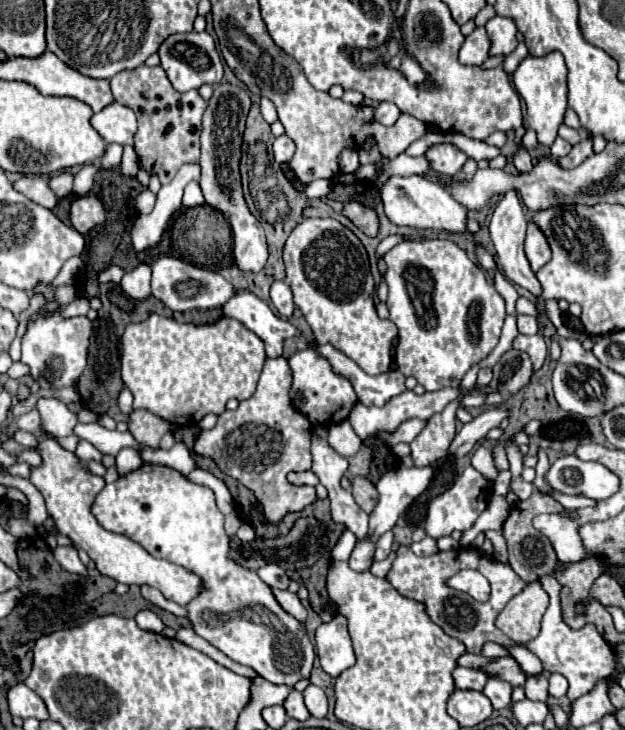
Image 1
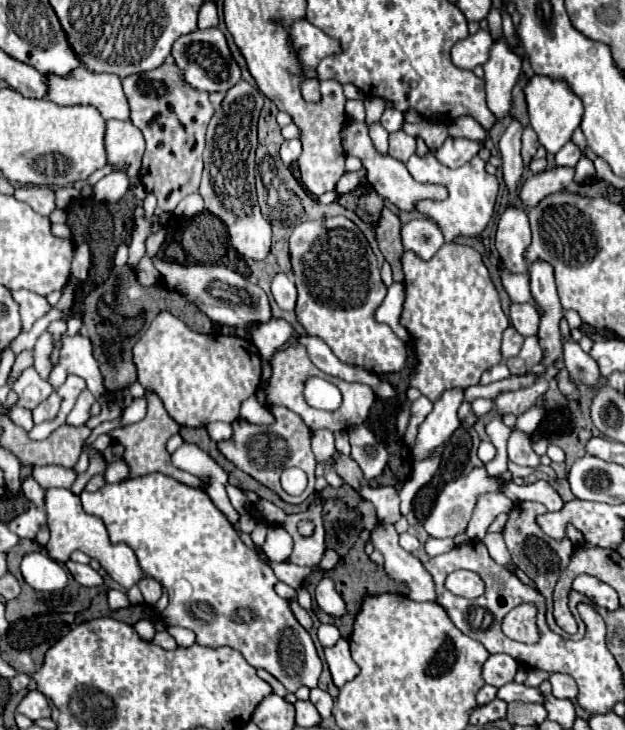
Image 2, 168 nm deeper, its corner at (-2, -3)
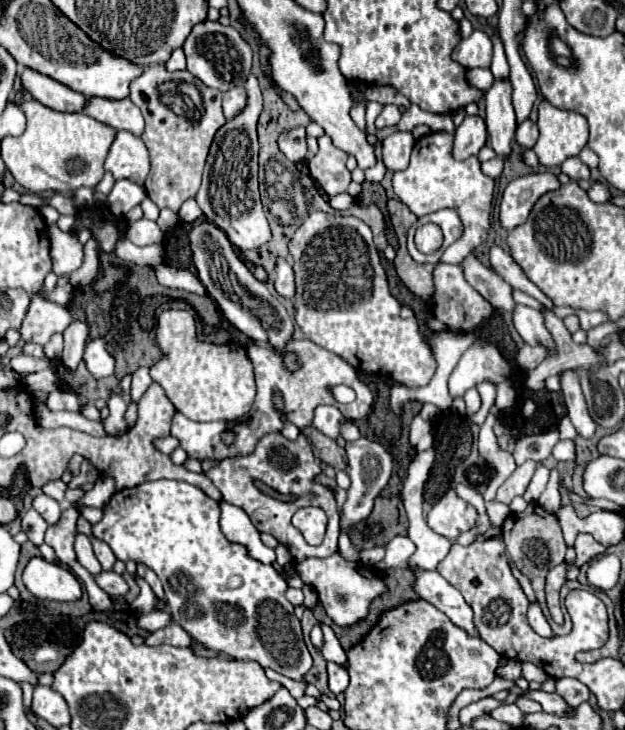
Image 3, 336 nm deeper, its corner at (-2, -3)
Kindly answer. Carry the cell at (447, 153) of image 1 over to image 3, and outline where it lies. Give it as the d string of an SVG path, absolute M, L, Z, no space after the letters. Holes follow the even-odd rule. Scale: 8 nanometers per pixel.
M467 115L465 121L455 131L455 159L467 159L471 155L477 155L479 149L487 141L487 129L485 119L479 115Z

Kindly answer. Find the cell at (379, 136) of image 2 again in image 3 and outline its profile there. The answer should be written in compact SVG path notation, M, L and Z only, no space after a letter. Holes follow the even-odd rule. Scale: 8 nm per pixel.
M367 101L367 107L365 107L365 117L367 117L367 131L369 133L375 133L375 119L377 115L381 113L383 105L381 103L373 103L373 101Z

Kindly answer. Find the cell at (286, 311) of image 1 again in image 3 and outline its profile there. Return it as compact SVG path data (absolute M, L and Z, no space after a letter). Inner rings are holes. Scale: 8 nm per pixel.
M277 257L277 261L275 261L275 289L281 297L287 297L287 299L293 299L293 295L295 295L293 267L283 257Z

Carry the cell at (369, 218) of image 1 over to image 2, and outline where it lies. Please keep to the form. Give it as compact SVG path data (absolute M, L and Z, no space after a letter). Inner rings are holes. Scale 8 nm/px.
M385 207L381 211L377 225L375 225L375 239L377 239L377 245L379 245L385 261L393 269L395 281L403 281L403 271L401 271L401 263L399 263L399 255L403 253L403 245L399 239L399 231L401 231L401 223L399 223L397 215Z

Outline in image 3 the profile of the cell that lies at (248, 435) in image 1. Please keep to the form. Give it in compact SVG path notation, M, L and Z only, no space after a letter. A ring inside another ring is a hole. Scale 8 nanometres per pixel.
M275 433L275 435L265 435L259 441L259 447L255 449L255 453L245 455L243 459L223 459L219 465L215 465L213 469L207 471L207 477L223 493L223 499L227 503L241 507L251 517L253 525L261 533L267 533L269 531L279 543L287 545L289 551L291 551L291 555L293 555L293 559L299 561L299 559L307 559L311 555L315 555L315 557L327 557L327 555L333 555L337 551L337 539L339 539L337 501L335 501L333 489L323 487L321 483L315 483L315 477L319 473L321 473L321 467L315 463L313 451L311 451L307 439L303 439L303 435L299 435L299 439L293 443L293 441L285 439L281 433ZM257 479L263 481L267 487L283 493L283 495L295 495L297 501L285 503L285 501L277 501L273 497L263 495L255 487L255 481ZM307 505L315 505L315 507L321 507L327 513L333 513L333 523L327 525L325 541L319 547L307 545L307 541L303 539L303 535L291 525L291 515L299 507L307 507ZM267 513L269 513L269 523L267 523Z

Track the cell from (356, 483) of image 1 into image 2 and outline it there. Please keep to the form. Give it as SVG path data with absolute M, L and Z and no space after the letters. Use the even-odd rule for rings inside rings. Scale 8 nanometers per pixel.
M339 455L339 459L335 461L335 471L337 471L339 477L341 477L347 485L351 485L353 489L359 489L359 487L367 485L367 481L365 481L359 465L357 465L351 457Z

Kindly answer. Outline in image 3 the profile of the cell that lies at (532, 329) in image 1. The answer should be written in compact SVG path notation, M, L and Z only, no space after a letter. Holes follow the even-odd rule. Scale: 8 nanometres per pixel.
M467 255L463 261L461 261L461 267L463 267L463 273L465 273L465 279L467 283L479 291L495 309L501 309L501 311L513 311L515 307L515 301L511 297L511 285L501 277L497 275L493 269L485 267L481 261L477 261L473 255Z

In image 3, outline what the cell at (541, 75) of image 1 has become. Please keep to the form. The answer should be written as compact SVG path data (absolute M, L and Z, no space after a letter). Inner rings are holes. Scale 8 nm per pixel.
M547 101L539 105L539 139L535 153L545 167L559 167L565 159L575 157L587 145L587 119L575 111L559 111Z

